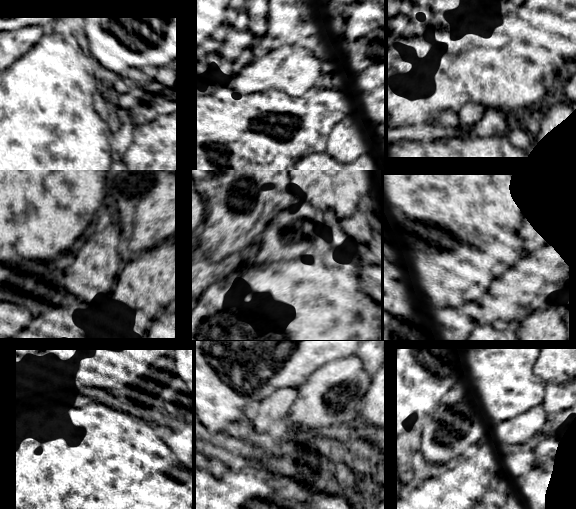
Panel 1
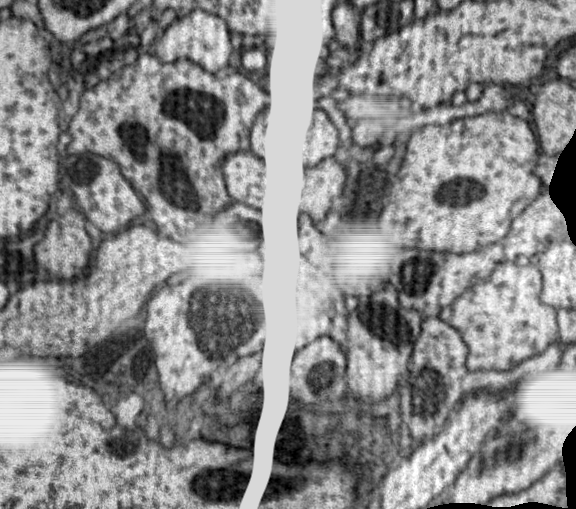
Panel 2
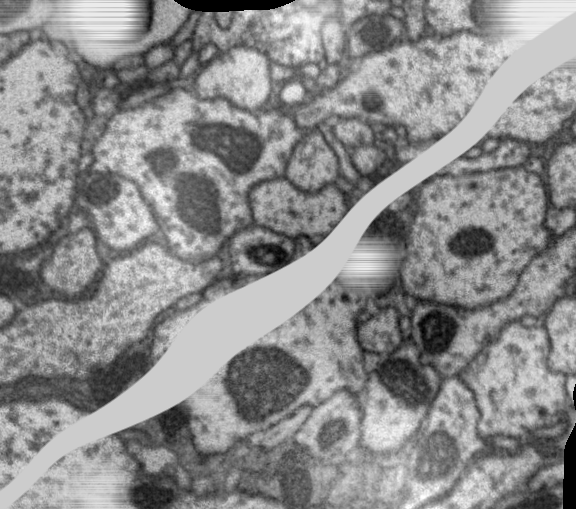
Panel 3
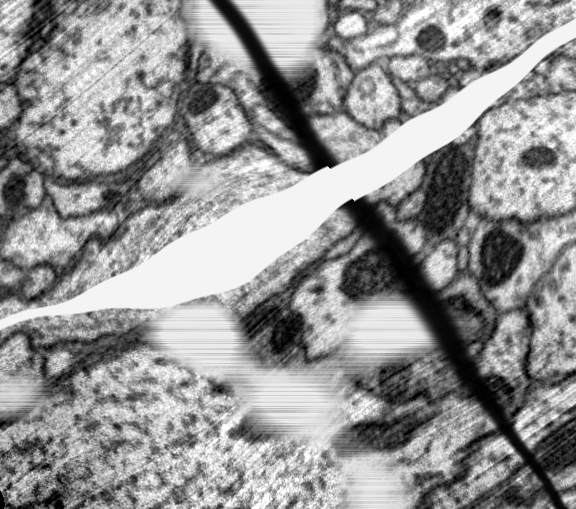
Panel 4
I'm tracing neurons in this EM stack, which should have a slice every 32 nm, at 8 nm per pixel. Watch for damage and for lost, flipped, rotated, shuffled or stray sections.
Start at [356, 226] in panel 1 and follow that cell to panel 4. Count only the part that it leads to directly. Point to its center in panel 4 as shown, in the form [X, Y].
[412, 207]

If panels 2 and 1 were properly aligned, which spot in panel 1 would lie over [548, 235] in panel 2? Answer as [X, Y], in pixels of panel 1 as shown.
[531, 299]

